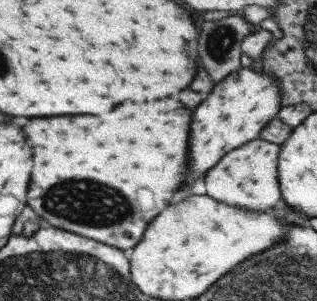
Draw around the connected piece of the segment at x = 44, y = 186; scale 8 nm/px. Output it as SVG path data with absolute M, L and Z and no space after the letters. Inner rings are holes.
M169 97L161 99L161 101L147 101L143 105L123 103L123 105L117 105L113 111L109 111L105 117L75 115L75 117L37 117L37 119L29 119L23 125L23 135L27 137L27 145L33 151L33 171L31 171L31 185L29 185L29 191L27 191L27 205L41 217L44 225L64 229L129 252L141 240L141 236L144 236L143 229L145 229L147 215L149 215L149 219L159 215L169 205L171 197L181 187L185 157L187 157L187 143L189 143L189 123L191 123L191 111L183 109L179 101L169 99Z

